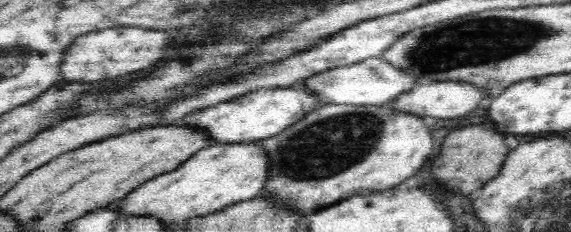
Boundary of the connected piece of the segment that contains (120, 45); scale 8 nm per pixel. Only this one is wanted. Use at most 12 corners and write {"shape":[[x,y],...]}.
{"shape":[[138,27],[74,39],[68,83],[112,79],[160,61],[170,33]]}

